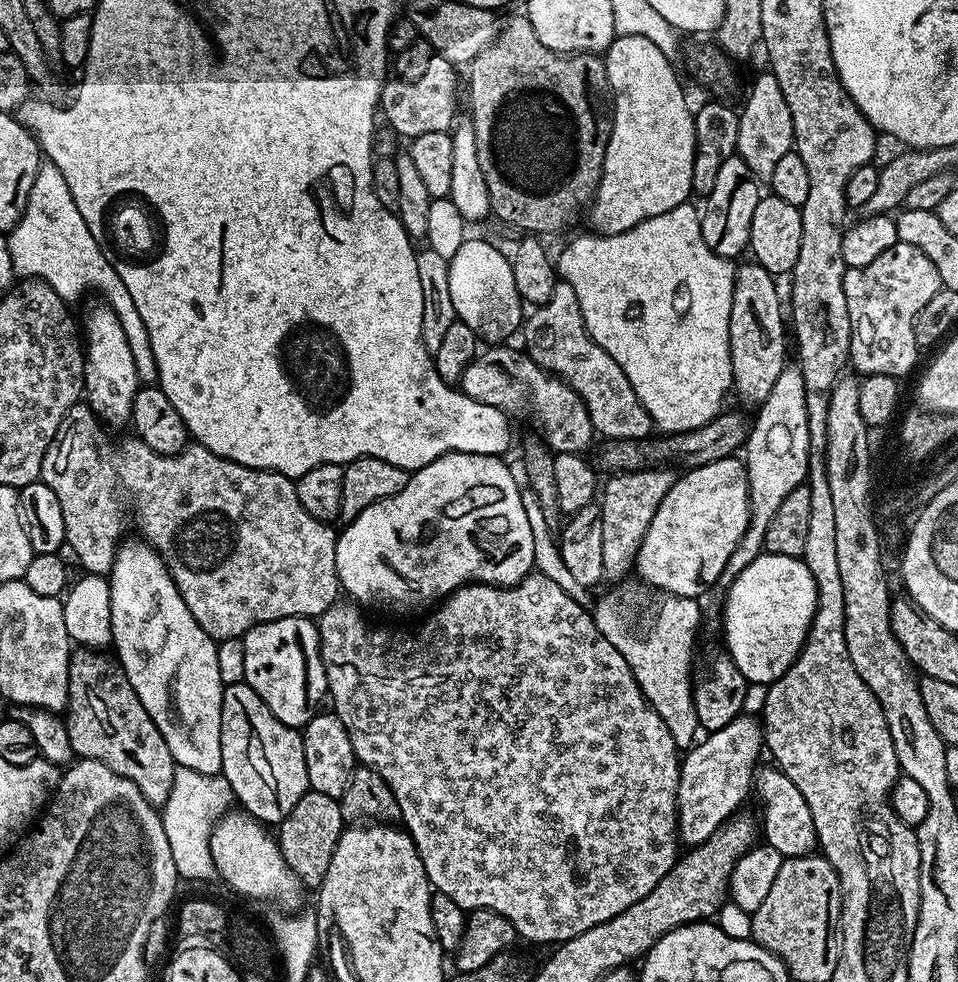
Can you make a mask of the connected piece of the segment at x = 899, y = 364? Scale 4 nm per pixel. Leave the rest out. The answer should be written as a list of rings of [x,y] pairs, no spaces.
[[[897,242],[890,246],[890,250],[882,250],[870,266],[848,268],[844,274],[844,289],[852,331],[848,351],[851,367],[856,367],[855,371],[864,376],[886,374],[904,378],[915,366],[918,355],[914,322],[922,306],[926,306],[926,302],[930,302],[941,287],[934,262],[930,262],[918,246],[909,244]]]

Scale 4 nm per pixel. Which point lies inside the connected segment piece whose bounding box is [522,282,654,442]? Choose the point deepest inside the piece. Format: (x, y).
(555, 334)

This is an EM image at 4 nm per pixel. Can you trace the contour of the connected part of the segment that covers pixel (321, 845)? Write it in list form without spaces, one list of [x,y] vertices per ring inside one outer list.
[[[311,790],[298,798],[298,806],[294,806],[294,810],[290,810],[290,814],[286,814],[286,818],[278,825],[278,843],[282,858],[290,865],[305,889],[319,889],[330,866],[330,858],[334,858],[338,838],[345,827],[339,800]]]

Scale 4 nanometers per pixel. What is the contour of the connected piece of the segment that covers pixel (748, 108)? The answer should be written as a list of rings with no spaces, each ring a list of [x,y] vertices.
[[[770,70],[764,73],[752,84],[748,92],[748,101],[744,108],[739,109],[738,142],[736,155],[750,166],[750,170],[761,182],[771,181],[774,174],[774,165],[782,159],[782,154],[793,151],[794,126],[790,106],[786,106],[786,98],[782,98],[782,86],[778,86],[778,78]]]

